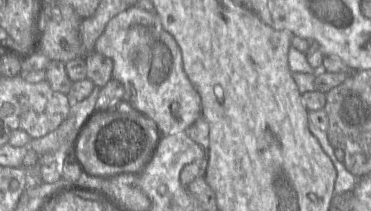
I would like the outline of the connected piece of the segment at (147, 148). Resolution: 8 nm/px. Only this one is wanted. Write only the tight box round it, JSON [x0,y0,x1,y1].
[76,109,161,178]

